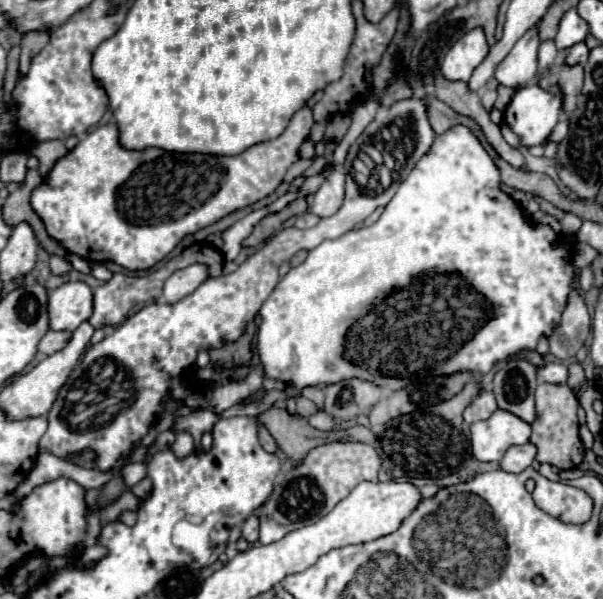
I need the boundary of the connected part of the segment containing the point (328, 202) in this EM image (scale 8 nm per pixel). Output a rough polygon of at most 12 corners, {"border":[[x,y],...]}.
{"border":[[334,171],[314,193],[310,211],[334,215],[344,201],[344,173]]}

